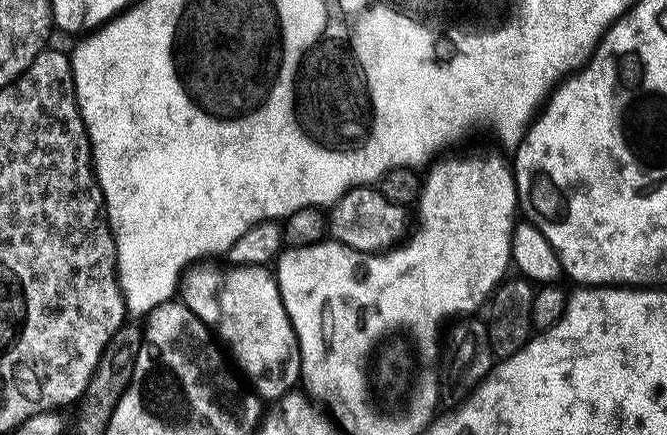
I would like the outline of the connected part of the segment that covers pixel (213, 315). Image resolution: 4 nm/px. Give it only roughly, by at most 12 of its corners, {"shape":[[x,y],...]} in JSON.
{"shape":[[235,267],[182,284],[256,395],[302,380],[275,275]]}

